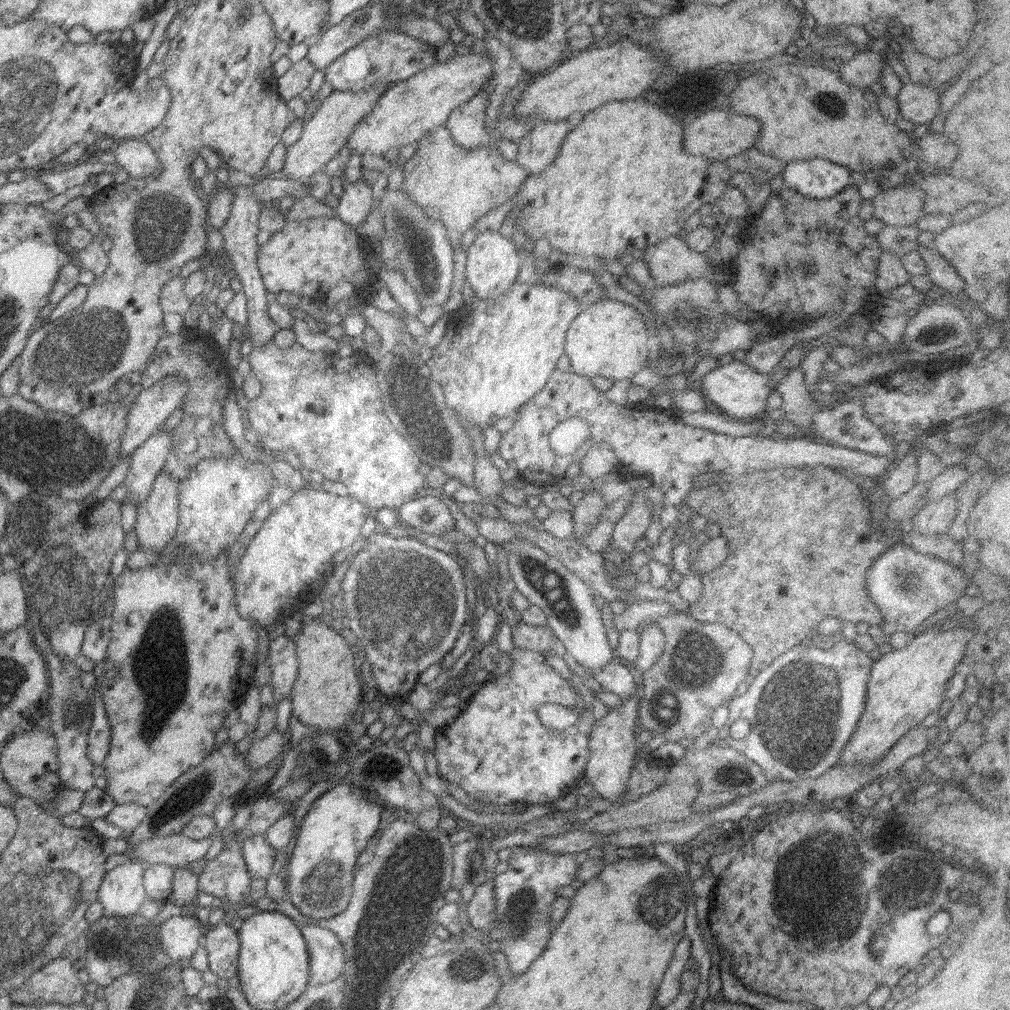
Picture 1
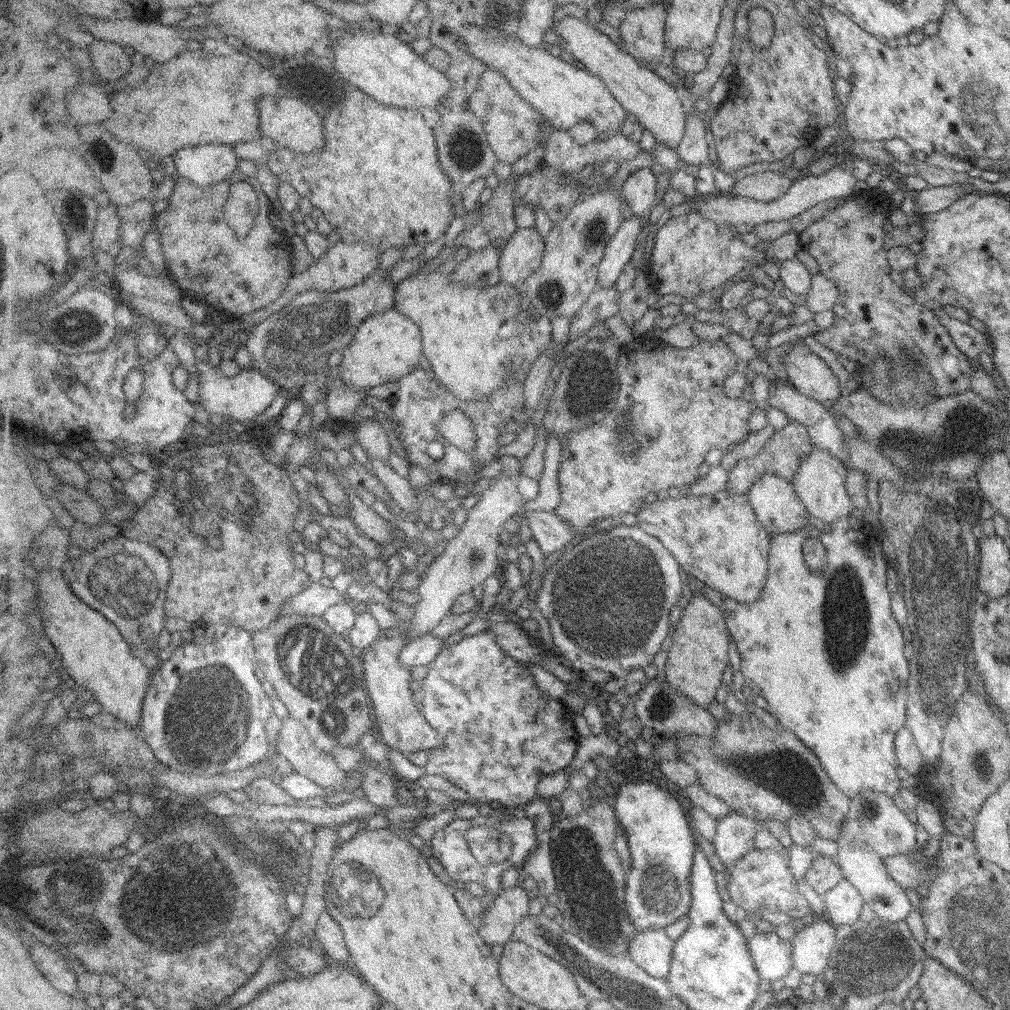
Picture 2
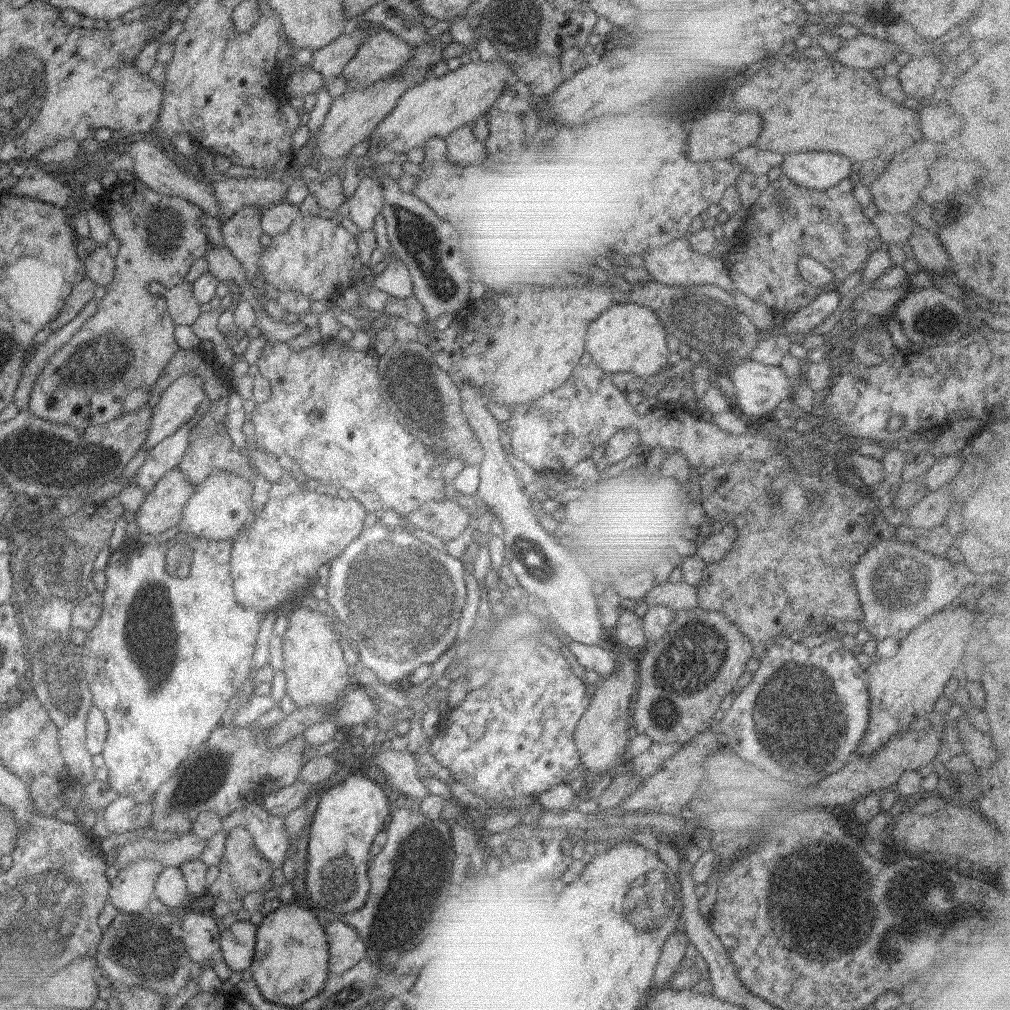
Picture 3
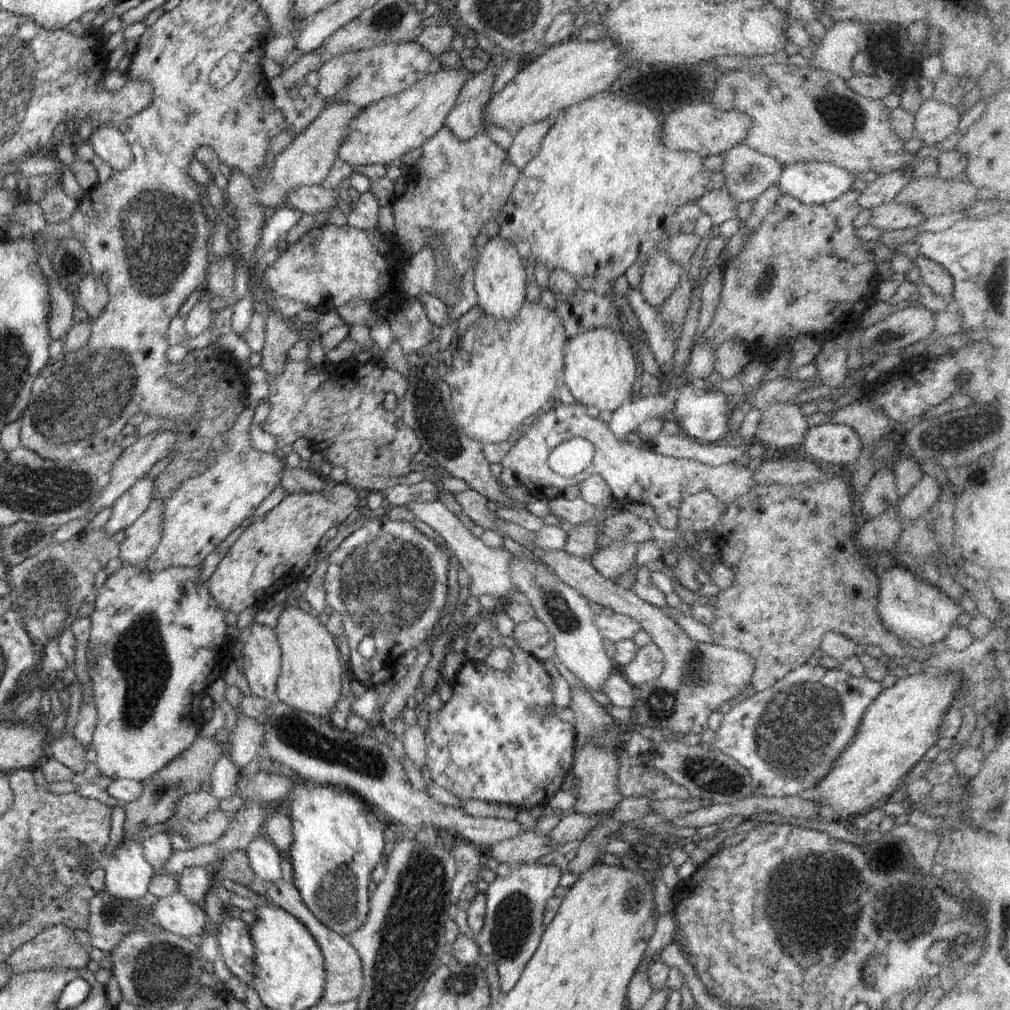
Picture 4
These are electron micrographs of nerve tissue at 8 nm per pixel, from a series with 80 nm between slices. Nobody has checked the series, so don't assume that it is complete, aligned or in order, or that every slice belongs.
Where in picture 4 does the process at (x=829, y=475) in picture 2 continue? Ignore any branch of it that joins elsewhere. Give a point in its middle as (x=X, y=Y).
(x=144, y=536)

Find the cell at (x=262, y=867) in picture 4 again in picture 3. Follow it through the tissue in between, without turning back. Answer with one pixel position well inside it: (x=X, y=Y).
(x=270, y=832)

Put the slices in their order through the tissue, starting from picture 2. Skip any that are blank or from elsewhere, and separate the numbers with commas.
2, 3, 1, 4

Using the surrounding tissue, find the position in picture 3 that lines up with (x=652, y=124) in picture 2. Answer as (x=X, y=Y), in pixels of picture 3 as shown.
(x=359, y=129)

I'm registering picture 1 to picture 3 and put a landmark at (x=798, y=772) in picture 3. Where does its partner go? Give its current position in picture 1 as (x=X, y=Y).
(x=800, y=767)

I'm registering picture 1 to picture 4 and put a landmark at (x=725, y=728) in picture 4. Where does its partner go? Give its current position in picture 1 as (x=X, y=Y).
(x=727, y=718)

